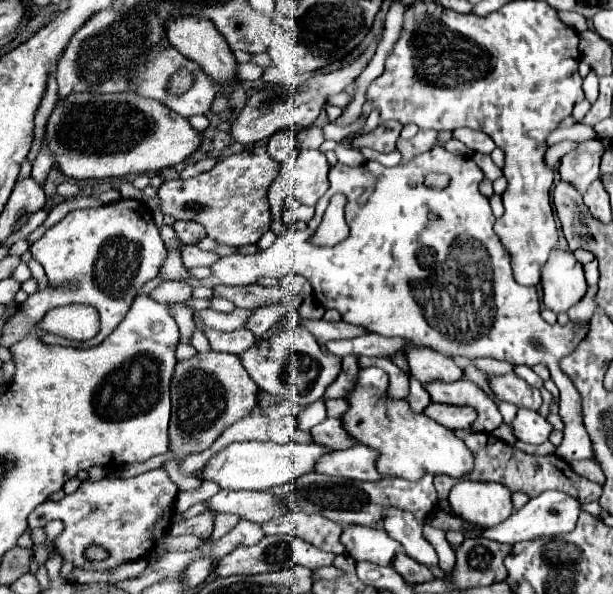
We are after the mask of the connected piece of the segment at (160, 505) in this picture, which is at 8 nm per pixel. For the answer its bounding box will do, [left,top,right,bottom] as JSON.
[29,468,177,572]

